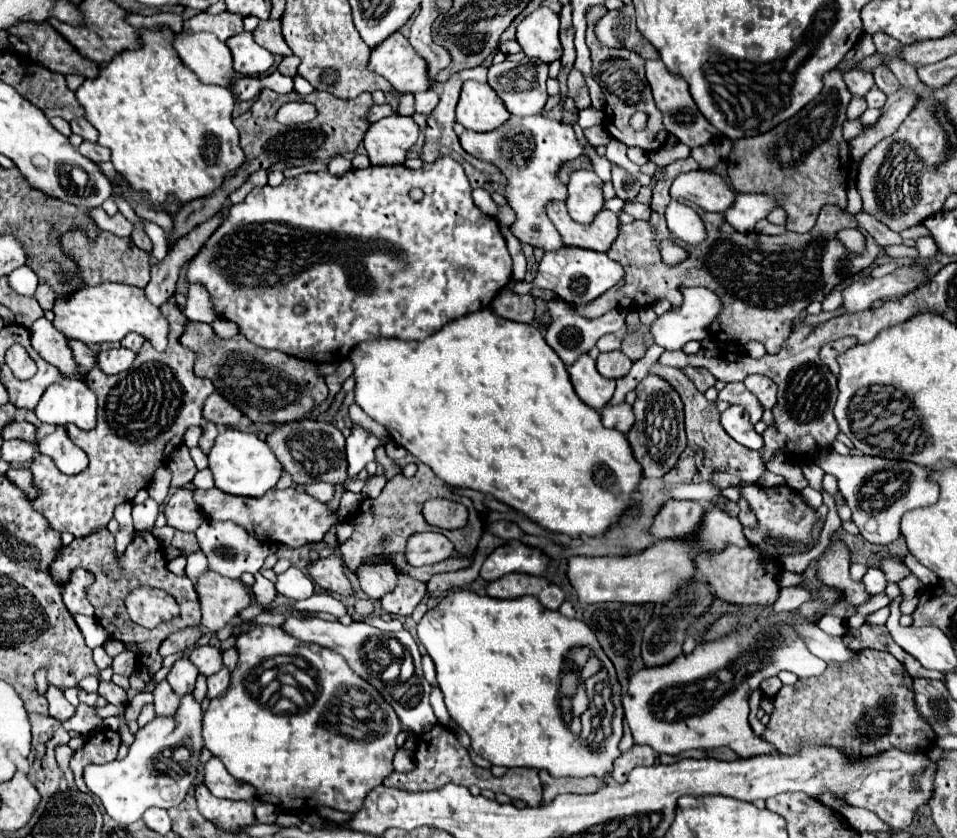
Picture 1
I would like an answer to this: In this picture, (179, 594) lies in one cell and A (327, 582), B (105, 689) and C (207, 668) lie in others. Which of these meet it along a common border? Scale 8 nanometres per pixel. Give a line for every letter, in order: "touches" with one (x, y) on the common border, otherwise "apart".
A: apart
B: apart
C: apart

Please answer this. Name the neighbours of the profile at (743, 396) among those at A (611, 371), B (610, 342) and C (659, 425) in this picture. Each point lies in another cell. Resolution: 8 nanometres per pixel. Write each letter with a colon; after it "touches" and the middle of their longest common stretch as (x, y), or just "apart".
A: apart
B: apart
C: apart

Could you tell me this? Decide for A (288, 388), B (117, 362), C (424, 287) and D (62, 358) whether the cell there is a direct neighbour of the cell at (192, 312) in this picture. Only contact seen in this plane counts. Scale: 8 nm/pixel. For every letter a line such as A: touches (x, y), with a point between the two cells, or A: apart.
A: touches (200, 321)
B: apart
C: touches (208, 296)
D: apart

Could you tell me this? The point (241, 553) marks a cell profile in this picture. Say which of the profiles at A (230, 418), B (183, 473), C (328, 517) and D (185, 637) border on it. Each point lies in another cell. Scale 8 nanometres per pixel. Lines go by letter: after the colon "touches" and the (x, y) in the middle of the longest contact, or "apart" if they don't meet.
A: apart
B: apart
C: touches (236, 523)
D: apart

